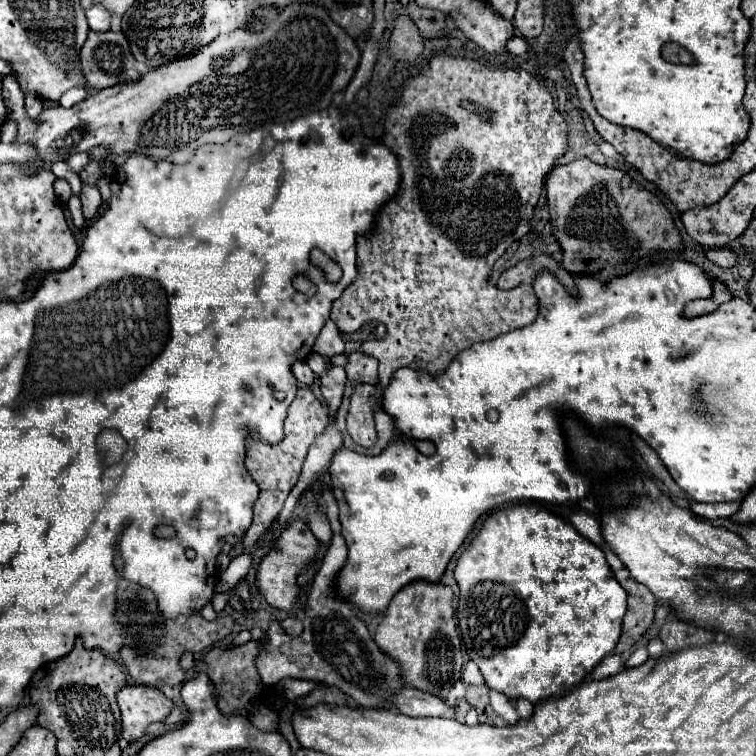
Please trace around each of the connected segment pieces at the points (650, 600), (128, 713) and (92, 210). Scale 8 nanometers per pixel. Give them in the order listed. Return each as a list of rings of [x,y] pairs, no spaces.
[[[627,569],[617,571],[615,577],[617,577],[617,581],[623,585],[623,589],[625,589],[627,595],[629,595],[629,599],[627,599],[629,607],[627,607],[627,613],[625,613],[625,619],[623,619],[623,635],[621,635],[621,639],[619,639],[619,643],[617,643],[615,651],[613,651],[613,653],[617,653],[617,655],[623,655],[623,653],[627,653],[627,651],[645,635],[645,631],[651,627],[657,601],[655,601],[653,593],[651,593],[647,587],[639,585],[639,583],[635,583],[635,581],[631,579],[631,575],[629,575]]]
[[[125,685],[117,693],[117,701],[123,713],[123,737],[125,741],[137,741],[151,723],[165,721],[173,703],[155,687]]]
[[[83,185],[81,191],[81,203],[83,203],[83,215],[87,221],[93,221],[101,209],[101,195],[97,187],[91,185]]]

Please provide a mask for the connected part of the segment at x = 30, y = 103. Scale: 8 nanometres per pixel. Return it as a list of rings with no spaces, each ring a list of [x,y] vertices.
[[[27,93],[25,107],[27,107],[29,117],[37,117],[43,111],[43,99],[41,97],[35,97],[35,93]]]

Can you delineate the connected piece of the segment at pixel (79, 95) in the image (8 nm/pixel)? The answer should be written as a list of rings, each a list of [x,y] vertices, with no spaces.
[[[75,87],[75,89],[71,89],[71,91],[67,91],[63,97],[61,97],[61,101],[59,101],[59,105],[61,107],[65,107],[65,109],[69,109],[71,105],[75,105],[75,103],[79,103],[79,101],[83,101],[87,95],[85,95],[85,91],[81,89],[81,87]]]

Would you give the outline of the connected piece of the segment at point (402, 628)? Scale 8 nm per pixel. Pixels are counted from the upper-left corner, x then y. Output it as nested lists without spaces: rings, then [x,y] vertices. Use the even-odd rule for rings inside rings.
[[[413,581],[403,587],[389,603],[377,627],[375,643],[399,661],[407,685],[447,699],[449,689],[461,679],[461,639],[453,613],[453,589],[443,583]]]

